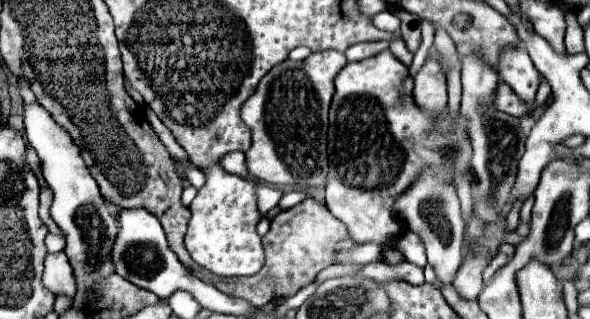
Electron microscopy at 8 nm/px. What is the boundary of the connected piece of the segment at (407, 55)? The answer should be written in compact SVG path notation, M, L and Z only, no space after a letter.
M395 40L395 42L391 42L391 46L389 46L389 50L391 50L391 54L399 60L399 62L403 62L405 66L409 66L411 64L411 58L413 58L413 54L405 48L405 42L403 40Z

